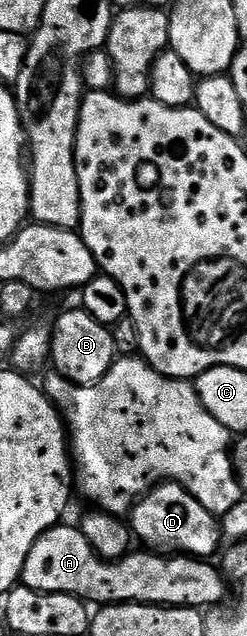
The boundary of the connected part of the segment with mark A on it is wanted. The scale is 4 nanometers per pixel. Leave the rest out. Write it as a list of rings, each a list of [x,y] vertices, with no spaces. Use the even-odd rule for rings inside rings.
[[[56,525],[41,536],[25,557],[22,586],[41,593],[69,593],[91,605],[154,603],[164,607],[218,608],[227,595],[228,580],[211,561],[168,557],[163,553],[135,555],[108,561],[96,555],[78,526]]]

